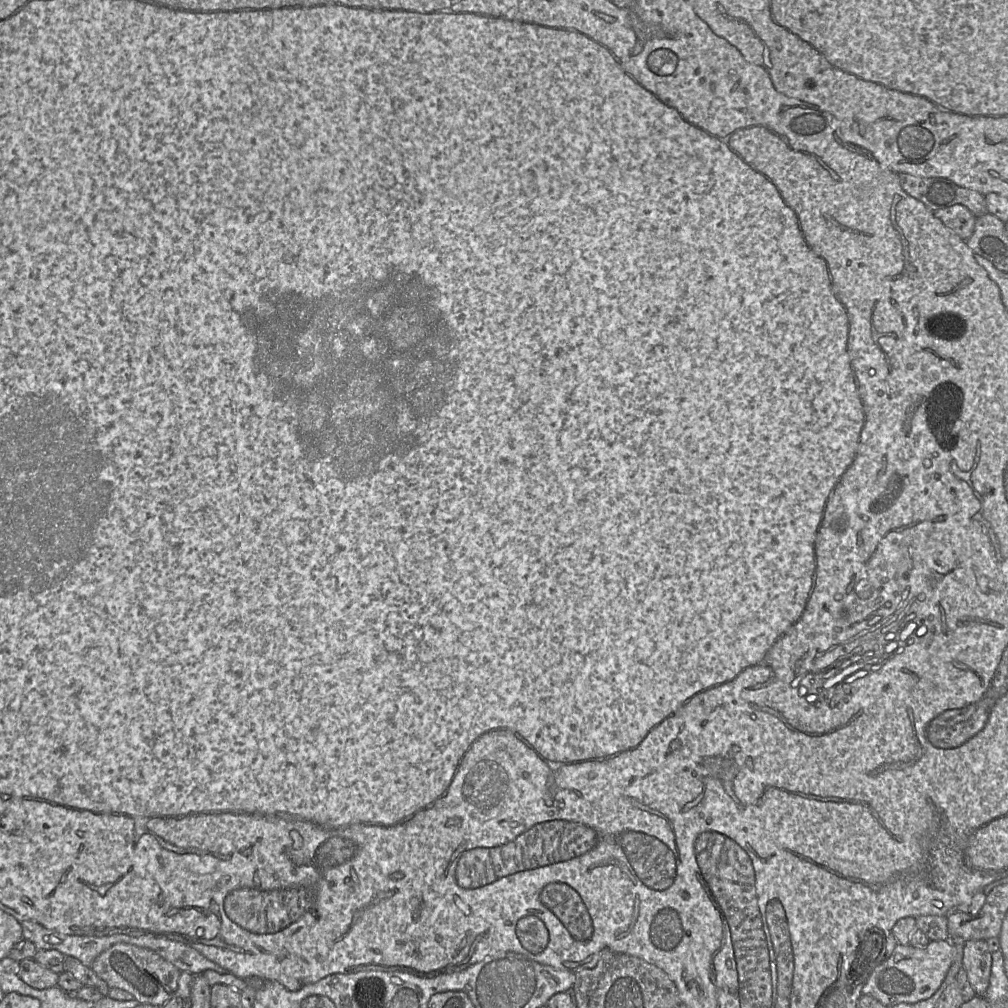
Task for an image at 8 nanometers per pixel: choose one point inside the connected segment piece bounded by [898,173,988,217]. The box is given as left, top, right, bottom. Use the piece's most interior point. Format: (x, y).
(935, 193)

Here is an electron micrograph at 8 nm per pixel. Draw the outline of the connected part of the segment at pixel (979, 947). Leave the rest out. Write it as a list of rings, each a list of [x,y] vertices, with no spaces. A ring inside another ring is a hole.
[[[968,940],[964,942],[962,968],[965,969],[968,980],[977,996],[983,997],[988,988],[991,956],[986,940]]]

